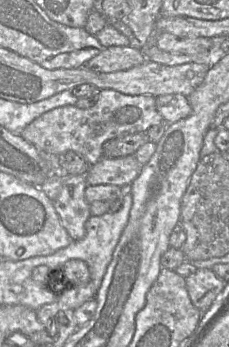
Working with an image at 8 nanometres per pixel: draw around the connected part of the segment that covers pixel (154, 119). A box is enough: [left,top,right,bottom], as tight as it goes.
[20,89,164,165]

